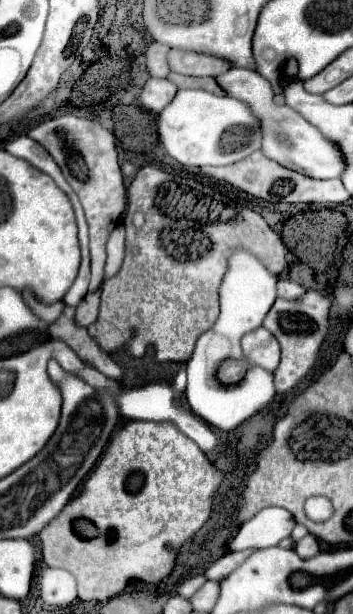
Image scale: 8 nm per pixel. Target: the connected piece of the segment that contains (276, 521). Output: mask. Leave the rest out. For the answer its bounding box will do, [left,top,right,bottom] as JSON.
[230,507,296,551]

